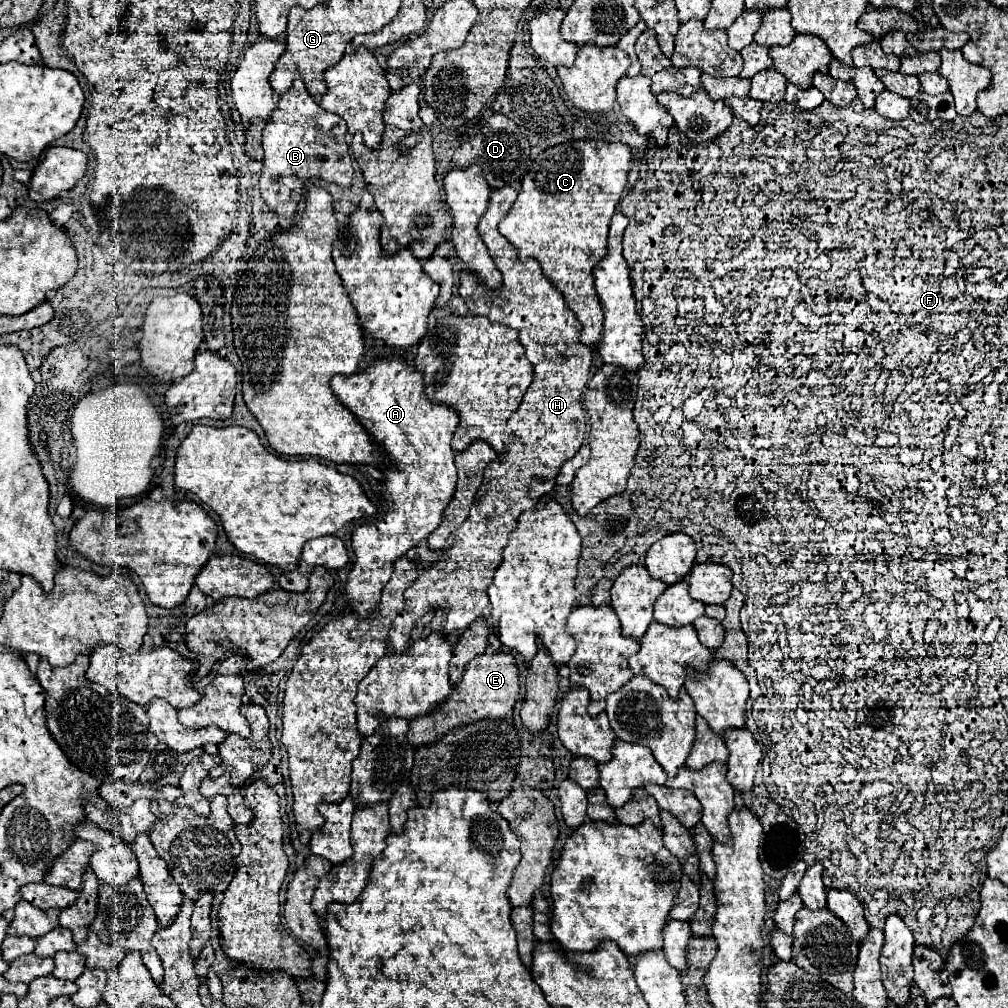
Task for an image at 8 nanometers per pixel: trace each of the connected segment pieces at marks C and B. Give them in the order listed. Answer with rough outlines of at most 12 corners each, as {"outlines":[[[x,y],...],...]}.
{"outlines":[[[629,147],[545,149],[499,223],[583,325],[603,335],[593,267]],[[295,79],[263,129],[261,197],[293,219],[307,183],[349,187],[345,121]]]}

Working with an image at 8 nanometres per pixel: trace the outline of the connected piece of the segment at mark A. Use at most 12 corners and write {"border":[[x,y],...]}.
{"border":[[381,359],[331,389],[397,461],[387,515],[353,531],[367,619],[393,563],[441,525],[459,415]]}

